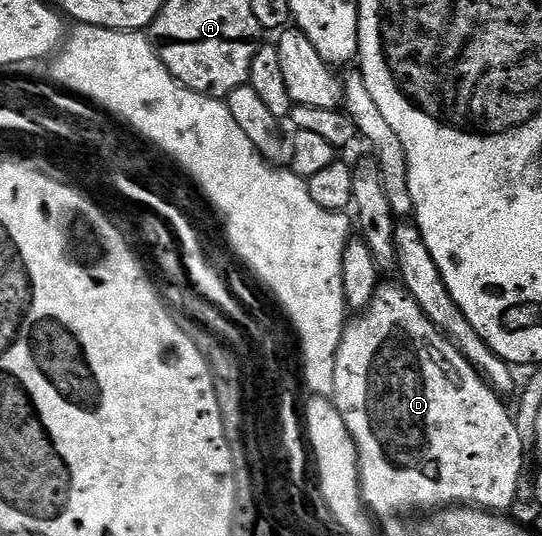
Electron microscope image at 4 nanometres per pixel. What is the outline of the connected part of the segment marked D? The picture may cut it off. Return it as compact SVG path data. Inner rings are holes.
M380 283L376 293L370 299L369 305L357 312L344 326L344 334L336 352L336 366L334 367L334 387L331 396L334 398L336 410L342 415L346 427L356 444L358 459L360 460L360 497L363 499L367 512L377 518L392 519L397 515L404 515L407 509L428 509L439 511L445 507L475 507L485 511L508 511L515 501L522 484L520 476L524 473L524 452L526 446L522 435L518 435L516 419L511 408L504 406L505 398L497 393L484 376L472 366L462 355L462 351L454 342L440 332L440 328L418 307L418 303L403 284L386 285Z

